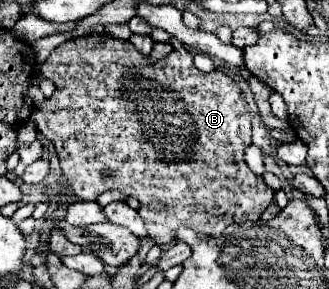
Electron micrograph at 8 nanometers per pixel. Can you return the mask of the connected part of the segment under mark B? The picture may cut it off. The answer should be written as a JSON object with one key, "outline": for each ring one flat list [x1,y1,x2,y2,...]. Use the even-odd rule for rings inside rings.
{"outline":[[83,35,83,37,77,37,77,39,61,43,47,57,47,61,39,65,35,77,37,79,41,79,41,77,51,79,57,85,53,97,49,97,43,105,39,105,33,111,31,121,35,121,37,129,55,145,57,157,61,161,61,171,63,171,65,187,71,191,71,193,67,193,69,197,77,197,81,201,89,201,89,199,95,201,103,191,115,189,115,191,121,191,121,193,127,193,127,195,139,199,141,201,139,215,145,221,147,233,149,233,151,239,155,239,155,243,169,243,169,241,173,241,175,239,175,231,183,229,183,227,189,227,193,231,217,237,217,235,221,235,225,231,225,227,229,227,233,223,259,221,261,213,271,205,271,201,273,201,273,189,267,187,263,179,259,179,257,175,253,175,253,171,247,167,247,163,243,159,243,149,251,145,251,113,249,113,247,101,243,97,243,91,223,71,201,73,193,65,193,55,185,47,175,49,169,57,165,57,163,61,157,61,155,65,151,65,149,59,143,57,139,51,135,51,135,47,129,41,119,41,119,39,111,37,111,35],[103,169,109,169,109,173,111,173,109,179,101,177]]}

